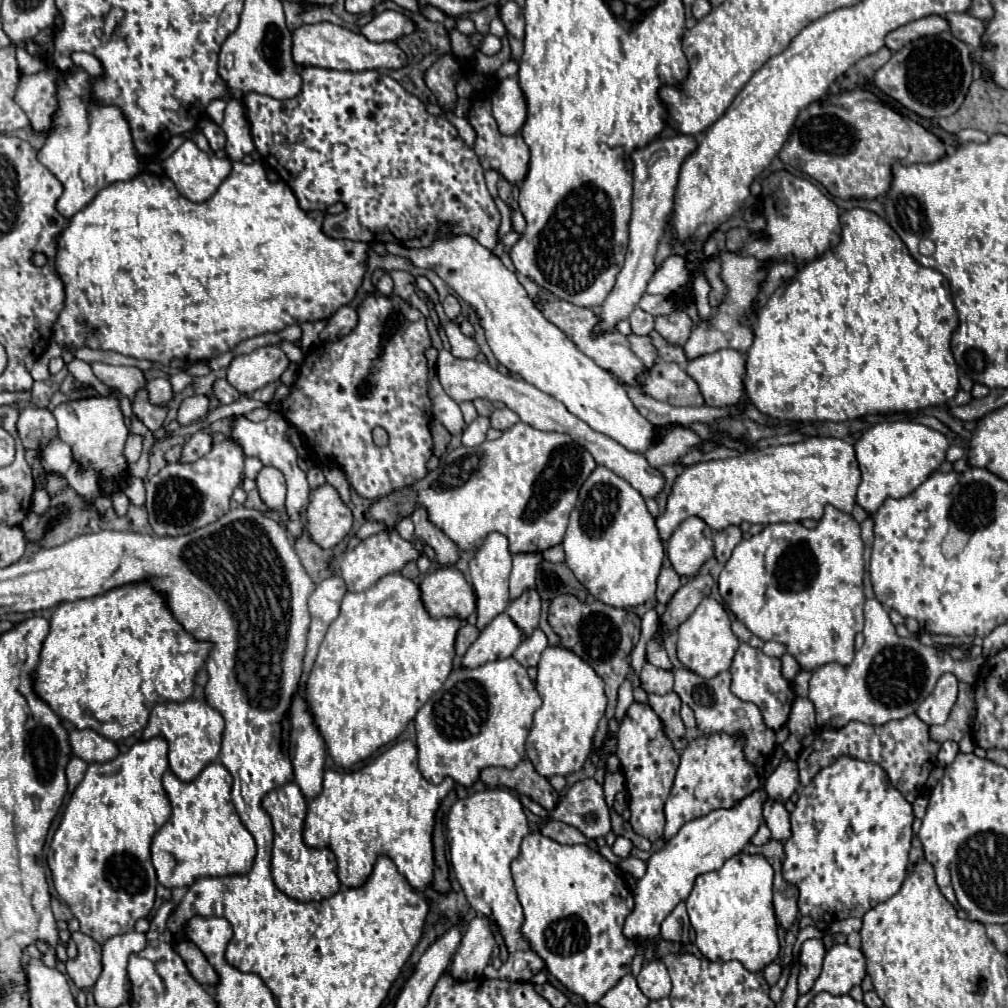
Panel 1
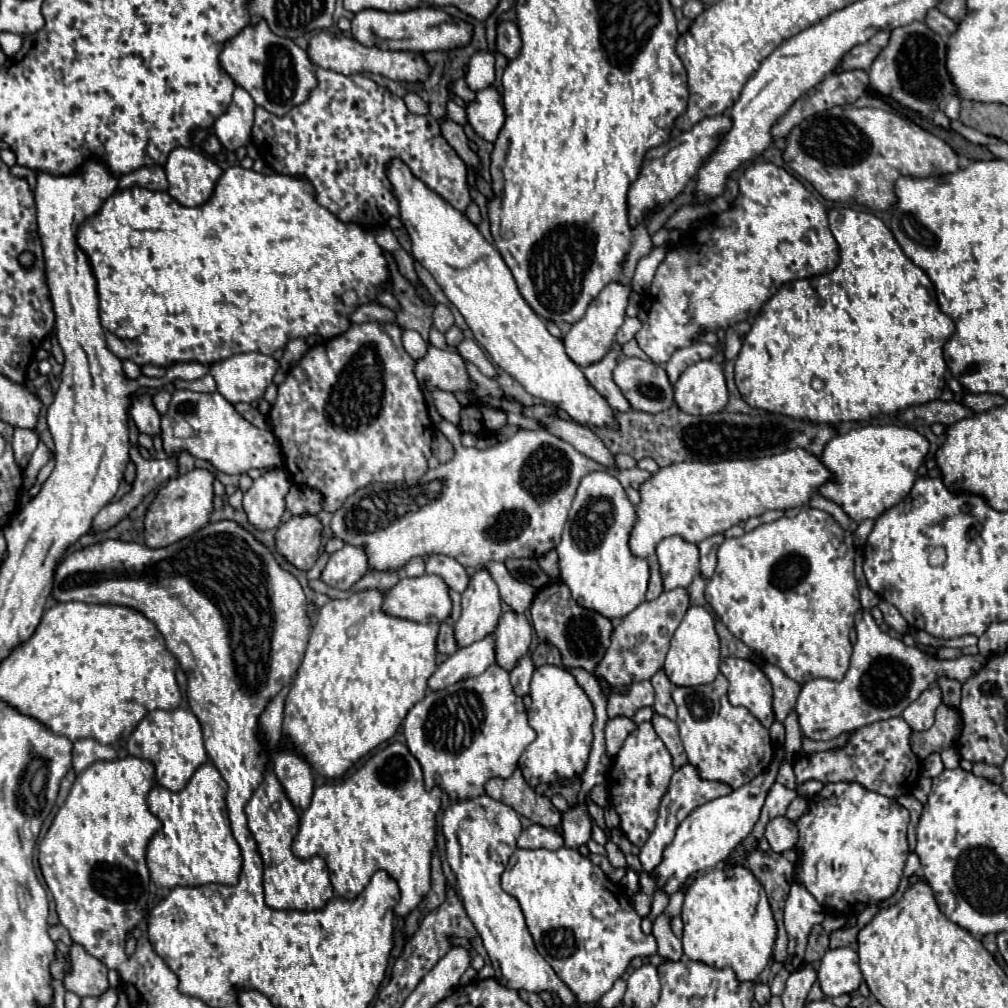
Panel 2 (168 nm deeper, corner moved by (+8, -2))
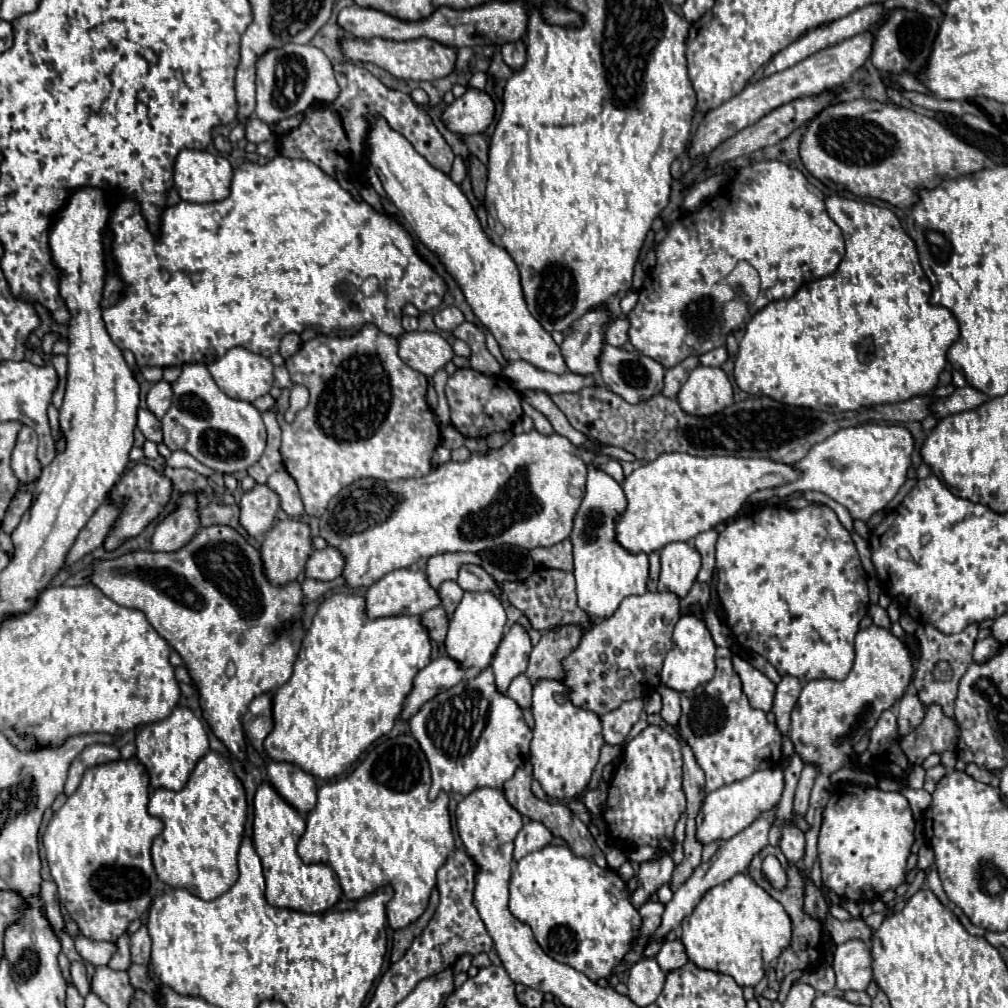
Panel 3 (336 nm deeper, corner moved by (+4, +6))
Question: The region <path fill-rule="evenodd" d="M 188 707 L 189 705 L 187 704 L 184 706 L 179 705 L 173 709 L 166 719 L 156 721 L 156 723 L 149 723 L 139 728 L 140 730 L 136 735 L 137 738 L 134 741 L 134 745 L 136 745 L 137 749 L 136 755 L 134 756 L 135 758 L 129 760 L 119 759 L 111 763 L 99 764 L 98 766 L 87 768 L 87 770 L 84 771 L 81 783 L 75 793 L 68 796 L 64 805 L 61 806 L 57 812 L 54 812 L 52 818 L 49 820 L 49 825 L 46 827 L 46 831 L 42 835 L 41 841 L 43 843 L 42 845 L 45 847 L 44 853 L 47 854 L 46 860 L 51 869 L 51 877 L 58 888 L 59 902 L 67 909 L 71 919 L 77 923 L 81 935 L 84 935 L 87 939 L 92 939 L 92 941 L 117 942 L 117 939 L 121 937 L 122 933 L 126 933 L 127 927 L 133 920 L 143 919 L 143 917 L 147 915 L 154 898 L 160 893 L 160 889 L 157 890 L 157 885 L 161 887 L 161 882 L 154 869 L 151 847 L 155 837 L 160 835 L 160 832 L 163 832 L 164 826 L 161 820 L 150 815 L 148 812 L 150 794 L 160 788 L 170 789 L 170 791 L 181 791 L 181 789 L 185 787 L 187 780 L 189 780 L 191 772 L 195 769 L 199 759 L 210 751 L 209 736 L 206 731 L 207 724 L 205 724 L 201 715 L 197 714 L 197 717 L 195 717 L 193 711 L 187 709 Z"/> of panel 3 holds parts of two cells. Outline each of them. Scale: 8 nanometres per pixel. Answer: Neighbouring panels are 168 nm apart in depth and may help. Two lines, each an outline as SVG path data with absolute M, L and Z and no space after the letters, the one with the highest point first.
M187 704L179 705L166 719L139 728L134 741L137 749L134 757L145 767L145 771L149 775L151 793L160 788L181 791L199 759L210 751L207 724L201 715L197 714L195 717L193 711L187 709L188 707Z
M136 758L87 768L75 793L54 812L42 835L44 853L58 888L59 902L87 939L117 942L133 920L147 915L154 898L160 893L157 885L161 887L161 882L154 869L151 847L164 826L161 820L148 812L150 794L149 775Z

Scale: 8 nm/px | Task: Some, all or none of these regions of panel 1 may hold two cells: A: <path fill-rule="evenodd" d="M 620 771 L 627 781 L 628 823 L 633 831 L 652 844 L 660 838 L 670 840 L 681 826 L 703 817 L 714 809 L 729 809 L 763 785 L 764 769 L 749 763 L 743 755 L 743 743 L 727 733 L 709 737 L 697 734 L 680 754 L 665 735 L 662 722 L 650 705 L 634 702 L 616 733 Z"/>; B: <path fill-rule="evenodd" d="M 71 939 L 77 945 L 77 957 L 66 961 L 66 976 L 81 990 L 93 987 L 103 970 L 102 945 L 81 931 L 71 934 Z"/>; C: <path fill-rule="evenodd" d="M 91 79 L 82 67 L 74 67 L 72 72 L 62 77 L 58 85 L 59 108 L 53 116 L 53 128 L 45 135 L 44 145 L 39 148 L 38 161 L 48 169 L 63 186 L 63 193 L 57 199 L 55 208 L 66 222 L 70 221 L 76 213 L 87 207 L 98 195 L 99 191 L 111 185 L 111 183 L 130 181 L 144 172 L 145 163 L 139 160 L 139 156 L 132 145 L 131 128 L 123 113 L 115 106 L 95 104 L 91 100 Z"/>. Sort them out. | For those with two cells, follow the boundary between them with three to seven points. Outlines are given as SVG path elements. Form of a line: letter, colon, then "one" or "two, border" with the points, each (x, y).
A: two, border (680, 754), (673, 782), (663, 805), (665, 820), (662, 837)
B: one
C: one

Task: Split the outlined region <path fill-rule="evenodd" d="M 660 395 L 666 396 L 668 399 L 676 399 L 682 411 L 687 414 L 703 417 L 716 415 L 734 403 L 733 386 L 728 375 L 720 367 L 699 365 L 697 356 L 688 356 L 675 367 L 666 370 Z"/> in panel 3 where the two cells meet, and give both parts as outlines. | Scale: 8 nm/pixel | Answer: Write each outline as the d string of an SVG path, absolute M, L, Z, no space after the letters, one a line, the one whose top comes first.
M688 356L687 359L669 368L664 374L664 385L660 395L668 399L678 399L680 388L687 382L688 375L699 365L697 356Z
M697 365L680 388L677 402L694 416L711 416L734 403L733 386L720 367Z

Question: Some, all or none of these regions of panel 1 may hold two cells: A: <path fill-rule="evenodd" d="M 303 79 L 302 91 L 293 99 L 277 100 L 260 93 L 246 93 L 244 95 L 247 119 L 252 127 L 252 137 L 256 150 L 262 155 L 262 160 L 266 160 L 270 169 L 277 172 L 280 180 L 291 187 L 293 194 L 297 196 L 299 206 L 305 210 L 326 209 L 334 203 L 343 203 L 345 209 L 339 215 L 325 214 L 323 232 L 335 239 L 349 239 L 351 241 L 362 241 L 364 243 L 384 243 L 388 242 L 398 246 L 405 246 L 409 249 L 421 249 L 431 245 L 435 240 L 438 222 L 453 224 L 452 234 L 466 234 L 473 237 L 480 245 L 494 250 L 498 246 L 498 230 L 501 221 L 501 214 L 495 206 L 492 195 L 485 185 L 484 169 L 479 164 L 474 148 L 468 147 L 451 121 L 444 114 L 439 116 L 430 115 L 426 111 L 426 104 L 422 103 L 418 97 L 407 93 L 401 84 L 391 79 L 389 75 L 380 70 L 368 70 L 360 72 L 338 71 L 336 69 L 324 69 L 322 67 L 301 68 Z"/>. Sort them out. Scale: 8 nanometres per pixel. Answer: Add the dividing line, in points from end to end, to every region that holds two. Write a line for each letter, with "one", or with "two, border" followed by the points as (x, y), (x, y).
A: one

